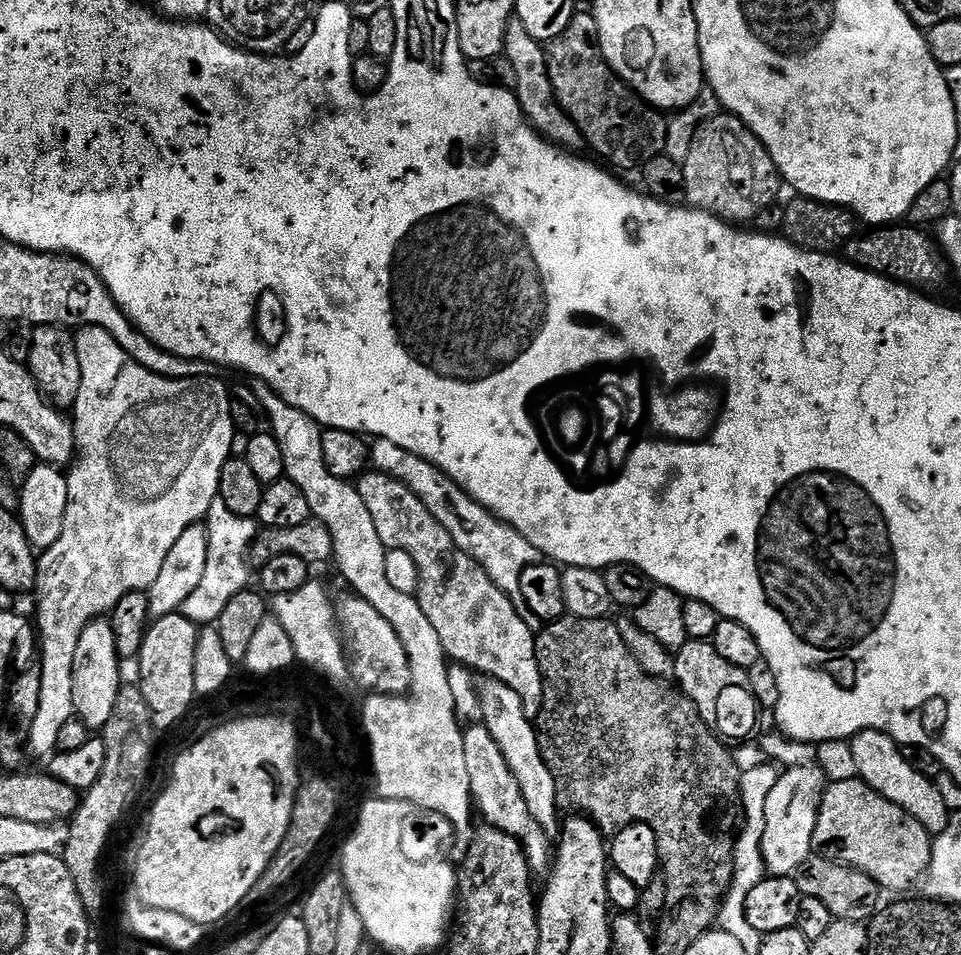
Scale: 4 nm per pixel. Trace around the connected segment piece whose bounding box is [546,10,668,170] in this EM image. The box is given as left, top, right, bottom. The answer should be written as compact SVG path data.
M577 11L570 26L558 38L547 41L546 51L550 82L558 102L584 135L585 145L592 147L601 161L609 160L604 162L613 169L640 170L650 158L665 155L668 128L665 113L641 100L606 63L600 53L596 17L591 11Z

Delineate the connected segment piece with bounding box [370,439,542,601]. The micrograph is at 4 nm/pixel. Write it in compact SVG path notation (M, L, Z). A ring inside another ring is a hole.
M377 439L370 448L370 460L379 471L398 478L446 526L450 538L458 542L460 549L467 556L474 558L486 570L486 574L507 596L514 601L520 600L520 583L522 574L531 564L541 563L542 557L538 549L530 546L522 534L518 534L510 525L503 524L498 517L462 491L455 482L440 468L435 468L430 462L423 460L418 454L402 450L394 446L394 442Z

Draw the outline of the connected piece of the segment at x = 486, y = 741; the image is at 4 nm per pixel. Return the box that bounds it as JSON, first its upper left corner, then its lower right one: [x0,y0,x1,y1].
[464,726,554,874]

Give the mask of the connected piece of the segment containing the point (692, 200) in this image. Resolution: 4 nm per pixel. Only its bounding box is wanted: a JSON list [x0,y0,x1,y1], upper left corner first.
[684,114,782,222]

